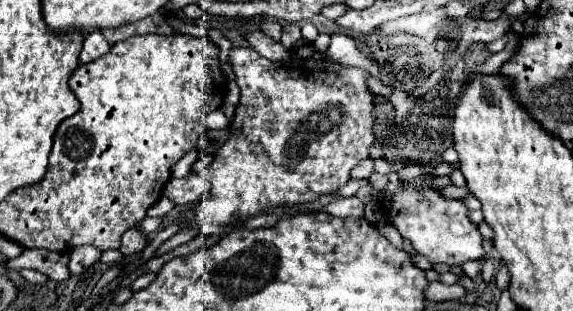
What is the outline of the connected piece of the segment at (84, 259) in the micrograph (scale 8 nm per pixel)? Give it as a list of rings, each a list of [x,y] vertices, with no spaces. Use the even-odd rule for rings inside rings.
[[[78,247],[70,253],[70,263],[68,263],[68,269],[70,269],[70,275],[80,275],[84,269],[88,269],[92,263],[96,263],[100,259],[100,251],[96,251],[94,247]]]

